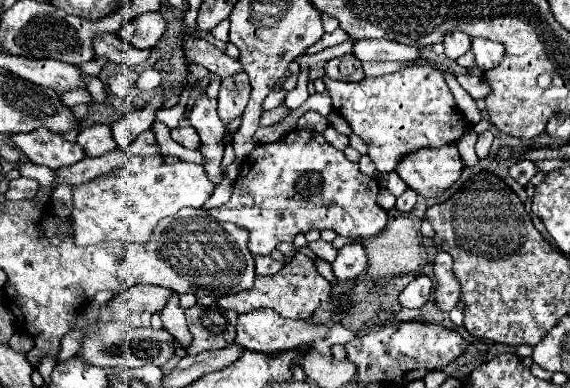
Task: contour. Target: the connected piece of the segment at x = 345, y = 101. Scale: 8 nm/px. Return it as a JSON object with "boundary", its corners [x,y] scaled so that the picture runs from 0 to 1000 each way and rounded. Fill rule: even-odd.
{"boundary":[[[726,170],[667,201],[639,201],[625,216],[593,211],[575,196],[568,196],[568,211],[582,247],[586,284],[604,299],[621,345],[642,366],[646,402],[663,443],[695,438],[695,418],[733,381],[793,371],[818,335],[818,309],[800,278],[775,191],[765,180]]]}

